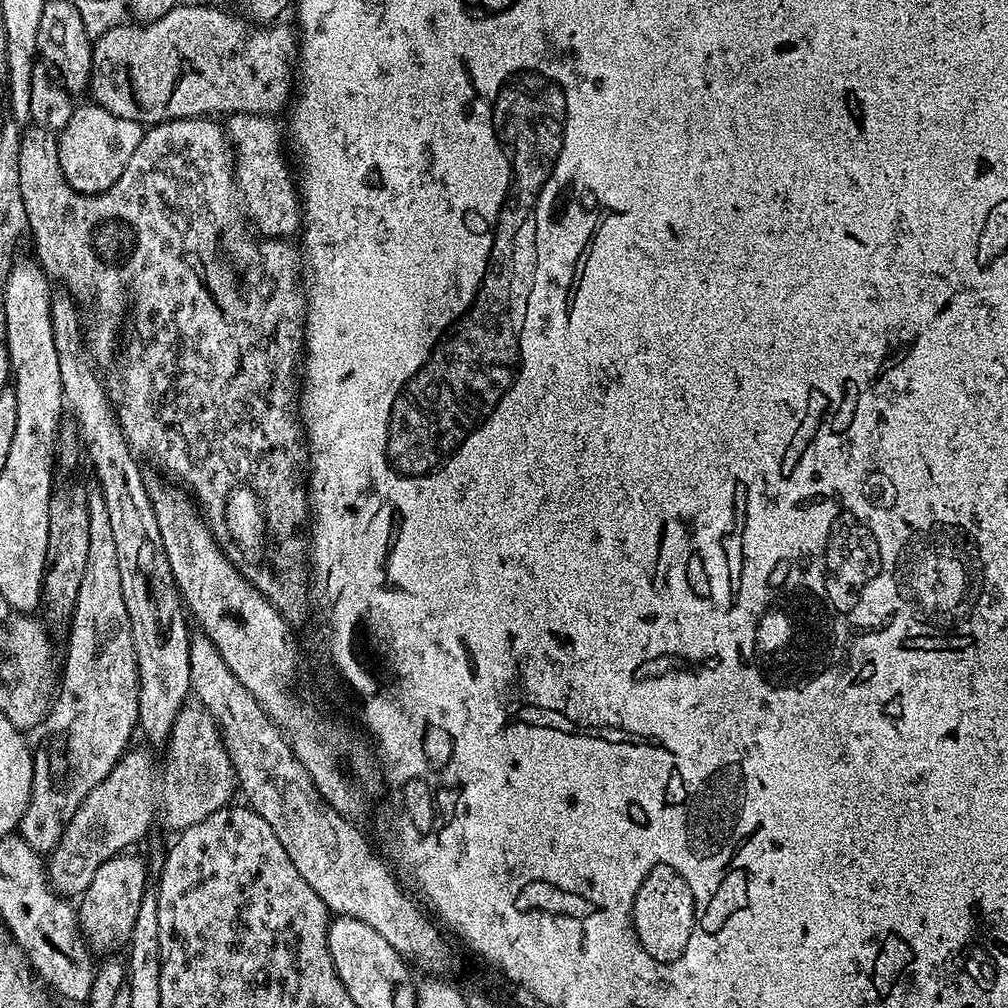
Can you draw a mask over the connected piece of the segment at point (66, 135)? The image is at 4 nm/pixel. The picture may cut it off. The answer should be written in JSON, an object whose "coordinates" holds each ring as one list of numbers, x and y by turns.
{"coordinates":[[87,103,81,108,73,107,70,122,58,134,58,162,70,187,76,192,95,194,118,182,126,162,130,162,130,154,138,150,145,129,137,120,118,118,118,114,110,114,101,104]]}

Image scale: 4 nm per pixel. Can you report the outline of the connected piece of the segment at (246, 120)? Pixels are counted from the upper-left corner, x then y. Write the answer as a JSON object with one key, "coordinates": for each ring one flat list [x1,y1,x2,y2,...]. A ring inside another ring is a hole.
{"coordinates":[[234,112,227,117,226,131,236,157,238,196,251,227,264,238,292,238,302,228,302,201,286,151,286,128,276,119,275,115]]}

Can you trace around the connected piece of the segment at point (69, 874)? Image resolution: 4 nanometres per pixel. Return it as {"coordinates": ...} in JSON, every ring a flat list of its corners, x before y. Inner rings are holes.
{"coordinates":[[185,703,183,710,178,714,163,749,164,765,160,768,160,776,156,773,156,764,152,761,151,754,135,748,125,752,106,779,94,786,90,794,86,794,82,806,78,806,74,818,70,818,70,822,64,827,58,846,47,857,48,879,52,887,65,898,79,897,86,890,86,886,90,886,90,878,94,878,102,862,106,862,111,856,121,855,125,850,131,849,128,848,131,844,138,843,147,834,159,808,161,818,170,827,183,830,202,822,202,818,210,818,210,814,214,814,218,809,229,807,231,800,228,799,234,794,237,795,235,766,231,764,220,728,215,718,199,703]]}

